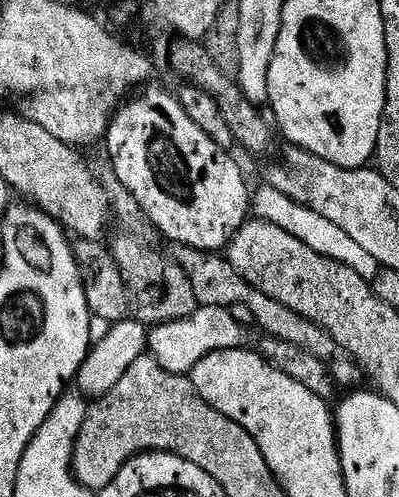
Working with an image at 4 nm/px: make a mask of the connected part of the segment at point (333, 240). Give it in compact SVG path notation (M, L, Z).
M261 186L257 192L255 189L251 193L250 208L255 219L270 222L286 230L286 234L294 234L294 238L298 238L298 242L306 242L310 250L318 250L318 254L326 254L326 258L334 258L334 262L342 262L342 266L350 266L350 270L362 274L362 278L371 282L379 274L380 263L371 254L366 254L366 250L362 250L362 246L358 246L358 242L354 242L350 234L338 230L338 226L334 226L334 222L328 221L327 218L322 218L322 214L286 198L286 194L267 186Z

